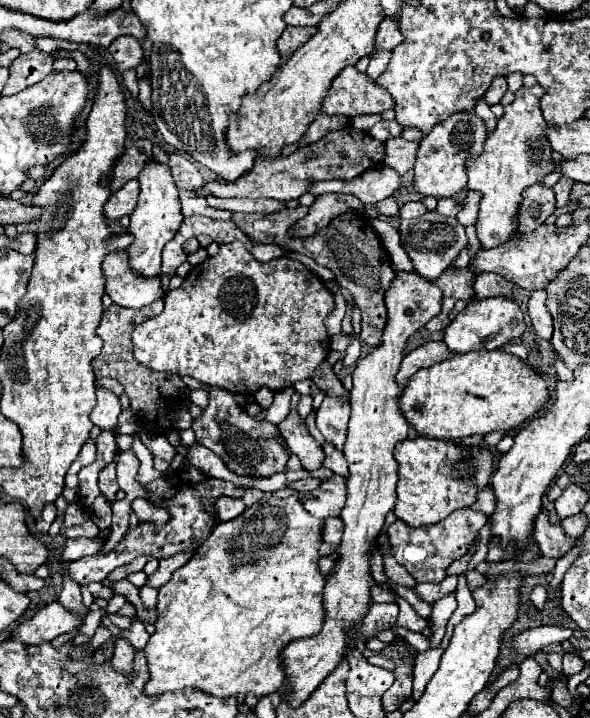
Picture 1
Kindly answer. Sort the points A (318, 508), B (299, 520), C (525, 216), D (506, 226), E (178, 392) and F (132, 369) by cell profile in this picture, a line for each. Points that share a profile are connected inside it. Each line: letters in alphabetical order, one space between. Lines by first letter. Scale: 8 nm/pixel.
A
B
C
D
E F

